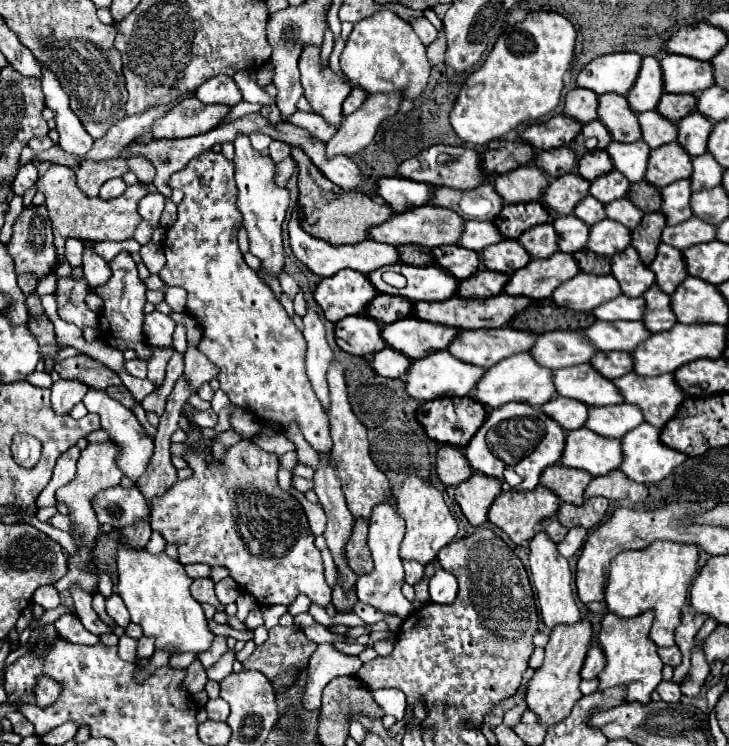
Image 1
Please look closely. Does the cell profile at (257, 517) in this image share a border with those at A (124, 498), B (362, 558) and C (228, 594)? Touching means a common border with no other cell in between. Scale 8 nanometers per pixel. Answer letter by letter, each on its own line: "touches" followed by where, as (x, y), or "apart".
A: touches (150, 513)
B: apart
C: touches (236, 582)

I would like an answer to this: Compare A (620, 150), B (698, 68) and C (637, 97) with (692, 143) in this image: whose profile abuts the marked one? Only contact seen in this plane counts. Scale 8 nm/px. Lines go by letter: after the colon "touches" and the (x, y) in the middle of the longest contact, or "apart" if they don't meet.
A: apart
B: apart
C: apart

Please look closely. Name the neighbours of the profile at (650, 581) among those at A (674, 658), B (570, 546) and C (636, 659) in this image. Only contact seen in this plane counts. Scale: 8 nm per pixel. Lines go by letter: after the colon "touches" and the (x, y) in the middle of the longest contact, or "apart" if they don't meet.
A: touches (666, 646)
B: apart
C: touches (636, 615)

